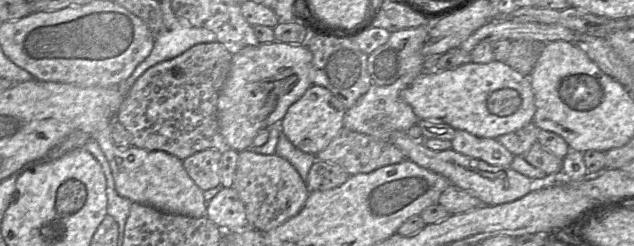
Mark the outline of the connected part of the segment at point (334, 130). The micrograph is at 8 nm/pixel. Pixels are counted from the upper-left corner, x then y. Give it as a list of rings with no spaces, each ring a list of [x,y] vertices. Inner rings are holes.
[[[311,85],[305,93],[287,110],[279,128],[299,150],[316,155],[325,149],[337,136],[343,126],[346,109],[331,91],[319,85]]]

